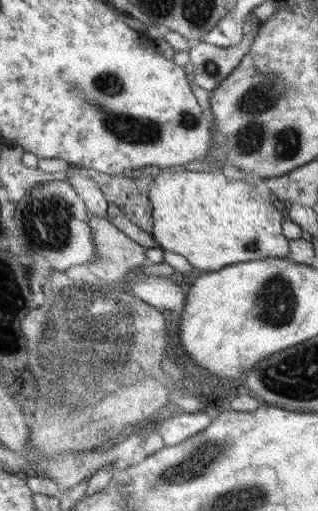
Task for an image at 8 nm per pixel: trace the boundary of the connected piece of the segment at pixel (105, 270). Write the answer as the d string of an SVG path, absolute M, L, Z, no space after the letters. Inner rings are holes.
M87 215L95 257L87 264L89 272L111 285L122 285L129 268L147 263L146 248L132 242L127 235L112 226L108 218Z

